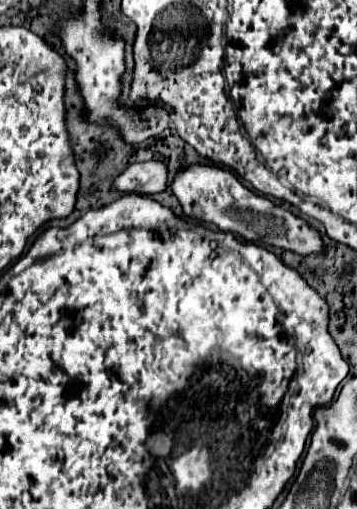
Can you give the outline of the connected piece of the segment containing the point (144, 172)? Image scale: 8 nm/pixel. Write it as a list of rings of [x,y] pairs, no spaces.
[[[146,161],[130,165],[122,175],[114,181],[116,189],[122,193],[142,193],[142,195],[154,195],[162,193],[168,187],[168,167],[162,161]]]

